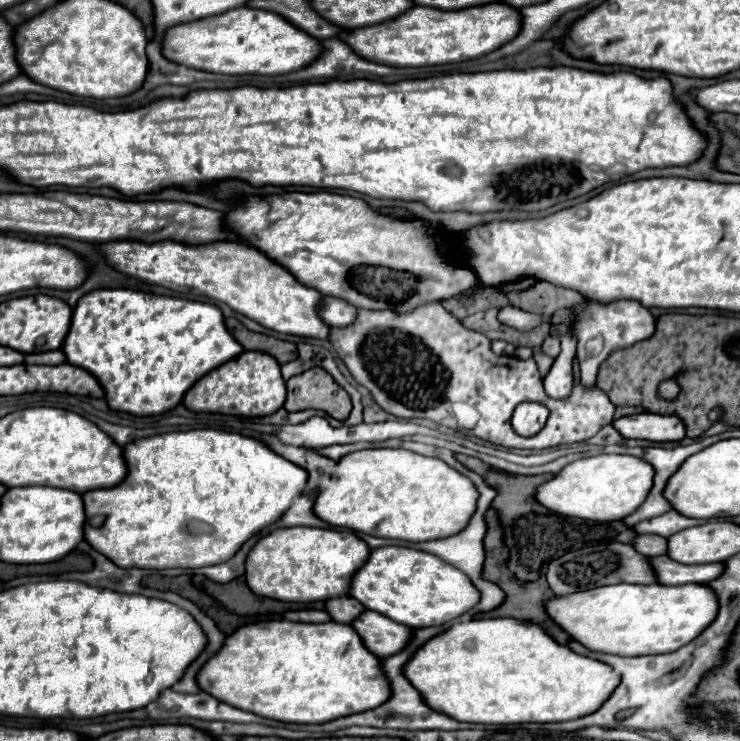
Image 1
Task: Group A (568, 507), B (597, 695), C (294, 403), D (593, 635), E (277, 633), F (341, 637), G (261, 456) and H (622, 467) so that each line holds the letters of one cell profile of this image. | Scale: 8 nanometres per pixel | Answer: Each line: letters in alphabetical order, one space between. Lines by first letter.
A H
B
C
D
E F
G

